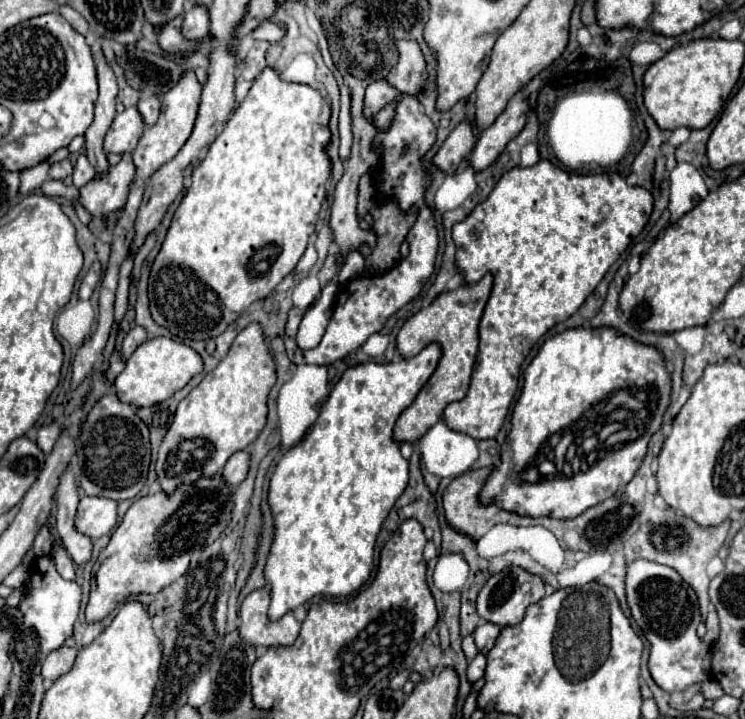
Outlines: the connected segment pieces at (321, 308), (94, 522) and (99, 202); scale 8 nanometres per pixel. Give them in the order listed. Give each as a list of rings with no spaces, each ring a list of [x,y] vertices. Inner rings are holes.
[[[328,283],[315,307],[309,309],[303,316],[296,335],[299,349],[312,349],[319,345],[329,324],[339,288],[339,283]]]
[[[83,495],[75,515],[75,529],[89,539],[99,539],[117,523],[117,503],[103,497]]]
[[[123,153],[121,161],[111,165],[103,177],[93,179],[79,189],[79,203],[93,217],[89,229],[95,237],[105,229],[105,217],[125,207],[135,175],[137,169],[131,153]]]

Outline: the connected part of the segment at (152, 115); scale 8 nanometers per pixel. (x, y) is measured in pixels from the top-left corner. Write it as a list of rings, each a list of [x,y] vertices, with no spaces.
[[[145,99],[145,101],[139,101],[139,103],[137,103],[137,109],[139,109],[141,117],[143,117],[145,127],[151,127],[151,125],[157,121],[157,117],[159,117],[159,107],[161,107],[161,103],[159,103],[157,99]]]

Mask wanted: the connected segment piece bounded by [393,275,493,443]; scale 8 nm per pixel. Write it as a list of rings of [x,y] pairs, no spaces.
[[[485,275],[475,285],[461,285],[457,291],[441,293],[429,307],[421,309],[417,315],[407,319],[405,325],[401,327],[397,335],[397,349],[401,357],[409,359],[417,355],[423,347],[437,343],[441,347],[441,359],[439,359],[435,373],[427,381],[427,385],[419,391],[417,399],[399,415],[395,429],[393,429],[393,439],[397,443],[419,441],[425,435],[425,431],[429,431],[441,419],[443,409],[449,403],[465,397],[469,389],[475,357],[477,357],[477,345],[479,345],[477,327],[479,327],[485,303],[491,295],[491,287],[493,287],[493,277]]]

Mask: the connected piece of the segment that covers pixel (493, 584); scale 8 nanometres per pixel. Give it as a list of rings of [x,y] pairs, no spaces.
[[[507,567],[501,573],[493,575],[483,585],[483,591],[479,593],[479,599],[477,599],[477,613],[485,621],[495,623],[497,627],[519,625],[525,617],[525,609],[543,597],[545,597],[545,585],[537,575],[531,575],[529,571],[525,571],[521,567]]]

